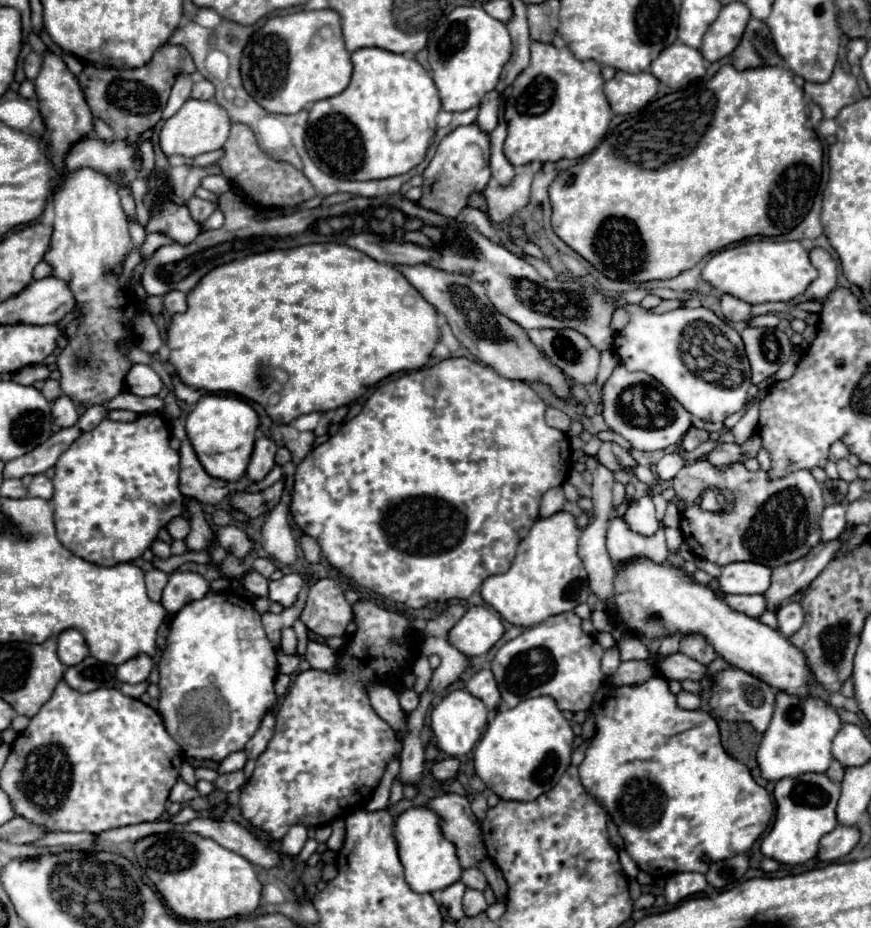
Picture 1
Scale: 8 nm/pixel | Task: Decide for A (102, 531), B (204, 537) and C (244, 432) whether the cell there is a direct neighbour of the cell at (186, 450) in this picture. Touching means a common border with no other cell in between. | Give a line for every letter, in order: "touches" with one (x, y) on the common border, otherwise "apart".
A: touches (179, 472)
B: touches (196, 500)
C: touches (198, 459)

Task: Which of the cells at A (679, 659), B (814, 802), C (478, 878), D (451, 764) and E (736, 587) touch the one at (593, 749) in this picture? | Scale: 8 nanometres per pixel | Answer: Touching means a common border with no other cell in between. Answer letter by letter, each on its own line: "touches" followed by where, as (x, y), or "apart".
A: touches (663, 675)
B: touches (773, 815)
C: apart
D: apart
E: apart

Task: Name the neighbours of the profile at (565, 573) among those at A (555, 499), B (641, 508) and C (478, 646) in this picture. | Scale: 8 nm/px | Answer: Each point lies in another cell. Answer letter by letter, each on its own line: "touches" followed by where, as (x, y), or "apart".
A: touches (552, 513)
B: apart
C: touches (494, 610)

